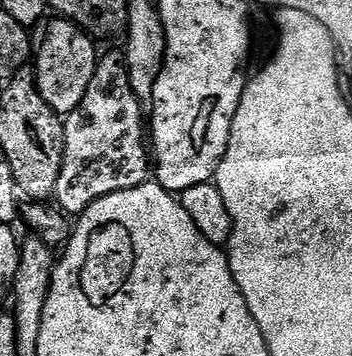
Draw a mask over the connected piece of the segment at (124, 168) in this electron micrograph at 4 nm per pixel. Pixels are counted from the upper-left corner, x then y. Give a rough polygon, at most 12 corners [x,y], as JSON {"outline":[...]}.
{"outline":[[103,54],[64,119],[53,198],[77,217],[147,182],[144,104]]}

